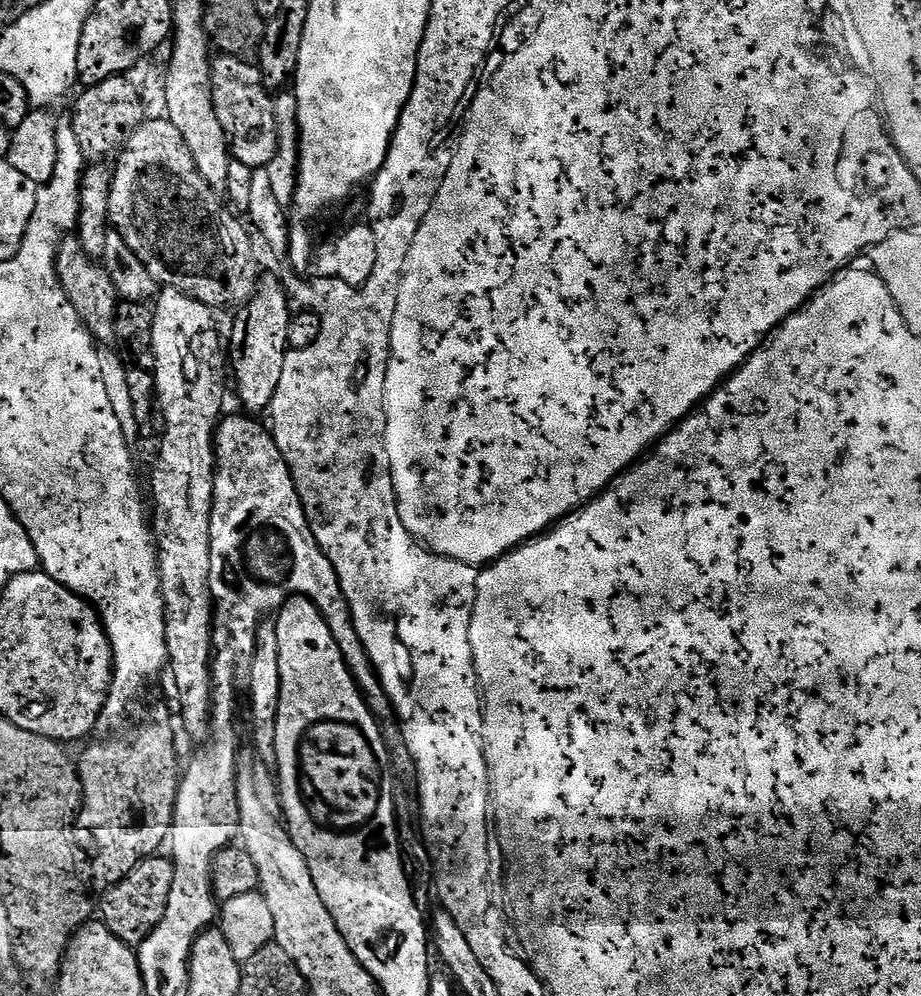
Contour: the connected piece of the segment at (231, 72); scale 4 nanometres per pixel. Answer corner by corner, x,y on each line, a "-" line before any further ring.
217,55
212,61
212,91
230,125
230,151
233,157
253,170
267,168
279,150
280,142
276,101
264,81
264,73
247,59

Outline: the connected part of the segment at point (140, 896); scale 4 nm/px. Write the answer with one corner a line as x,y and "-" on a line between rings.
157,854
143,860
143,862
140,863
139,866
127,876
127,878
122,882
111,885
111,887
107,889
108,893
105,894
104,900
102,896
103,923
107,924
108,929
119,937
120,940
125,940
127,944
133,946
139,946
141,942
143,942
145,938
156,929
158,922
162,922
162,916
166,914
166,906
170,902
170,890
174,890
175,873
175,863
173,863
167,855

